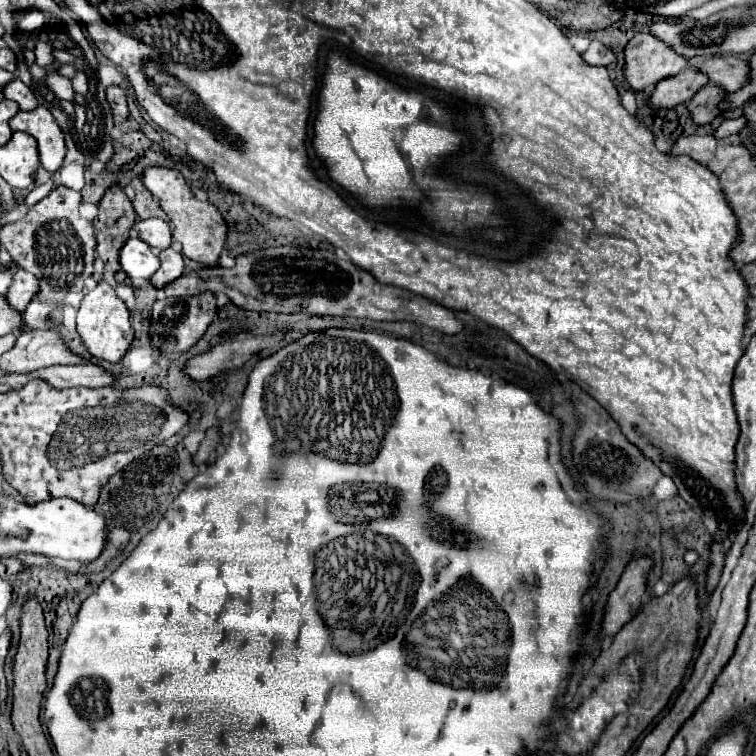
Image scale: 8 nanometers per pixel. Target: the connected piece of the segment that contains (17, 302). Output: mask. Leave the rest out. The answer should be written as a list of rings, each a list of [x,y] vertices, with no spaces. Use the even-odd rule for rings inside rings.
[[[19,268],[15,272],[15,282],[11,284],[11,288],[7,292],[7,300],[17,310],[25,310],[37,292],[39,292],[39,280],[35,280],[35,276],[31,272],[25,272],[23,268]]]

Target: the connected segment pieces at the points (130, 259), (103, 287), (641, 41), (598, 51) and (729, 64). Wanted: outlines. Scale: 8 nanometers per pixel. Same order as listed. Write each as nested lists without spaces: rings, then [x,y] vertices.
[[[131,236],[125,242],[119,256],[121,256],[119,258],[121,268],[133,280],[139,280],[139,278],[149,280],[159,270],[159,258],[151,252],[151,248],[143,240],[139,240],[135,236]]]
[[[99,282],[93,290],[89,290],[83,296],[77,312],[77,332],[83,344],[89,348],[91,356],[109,362],[119,362],[129,344],[133,342],[133,326],[129,322],[129,310],[107,282]]]
[[[635,34],[625,46],[623,74],[635,92],[647,90],[659,80],[679,74],[683,68],[687,68],[687,60],[667,50],[667,46],[651,38],[651,34]]]
[[[593,40],[591,44],[589,44],[589,48],[581,54],[581,58],[587,62],[587,64],[593,64],[593,66],[607,66],[607,64],[611,64],[611,62],[615,62],[615,56],[613,56],[613,52],[609,50],[609,48],[605,48],[601,42],[597,42],[597,40]]]
[[[715,56],[705,60],[699,70],[709,76],[709,82],[723,88],[725,92],[735,92],[747,82],[749,64],[747,58],[739,56]]]

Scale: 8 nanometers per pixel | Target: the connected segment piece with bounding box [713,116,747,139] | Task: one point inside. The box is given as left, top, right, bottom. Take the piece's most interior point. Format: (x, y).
(730, 126)

